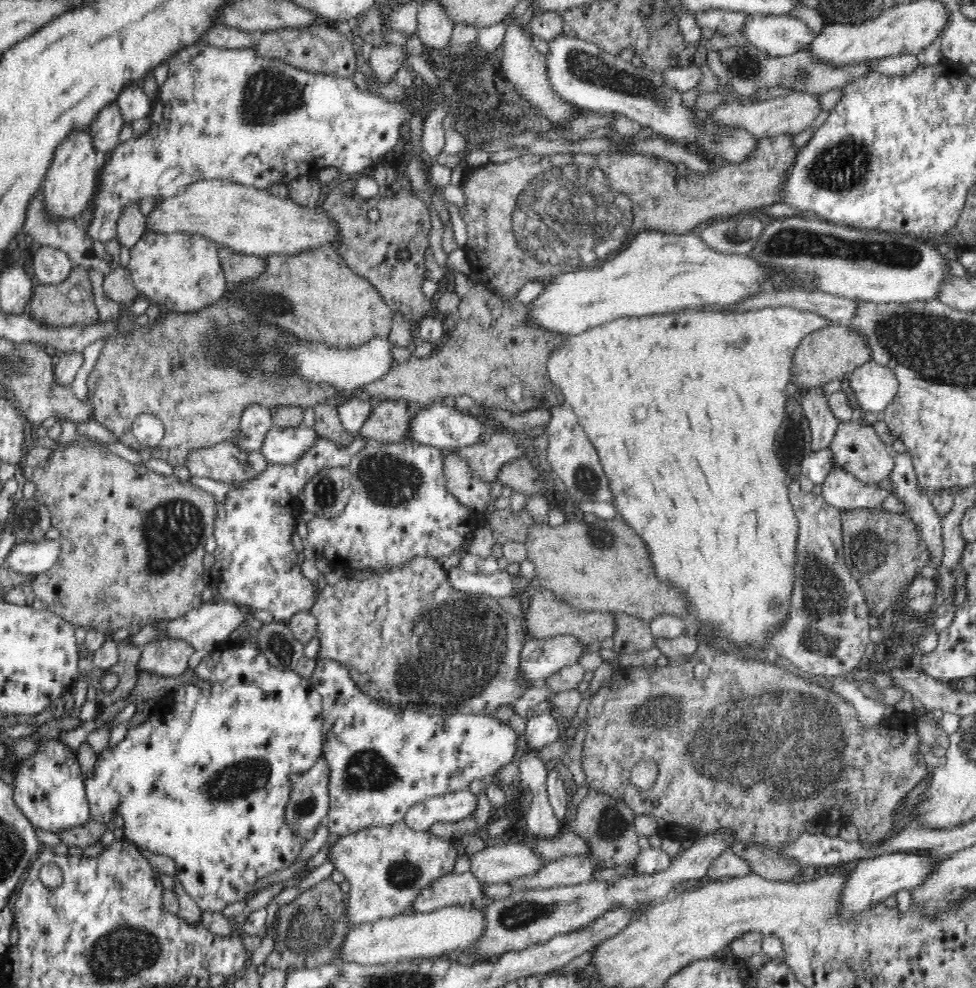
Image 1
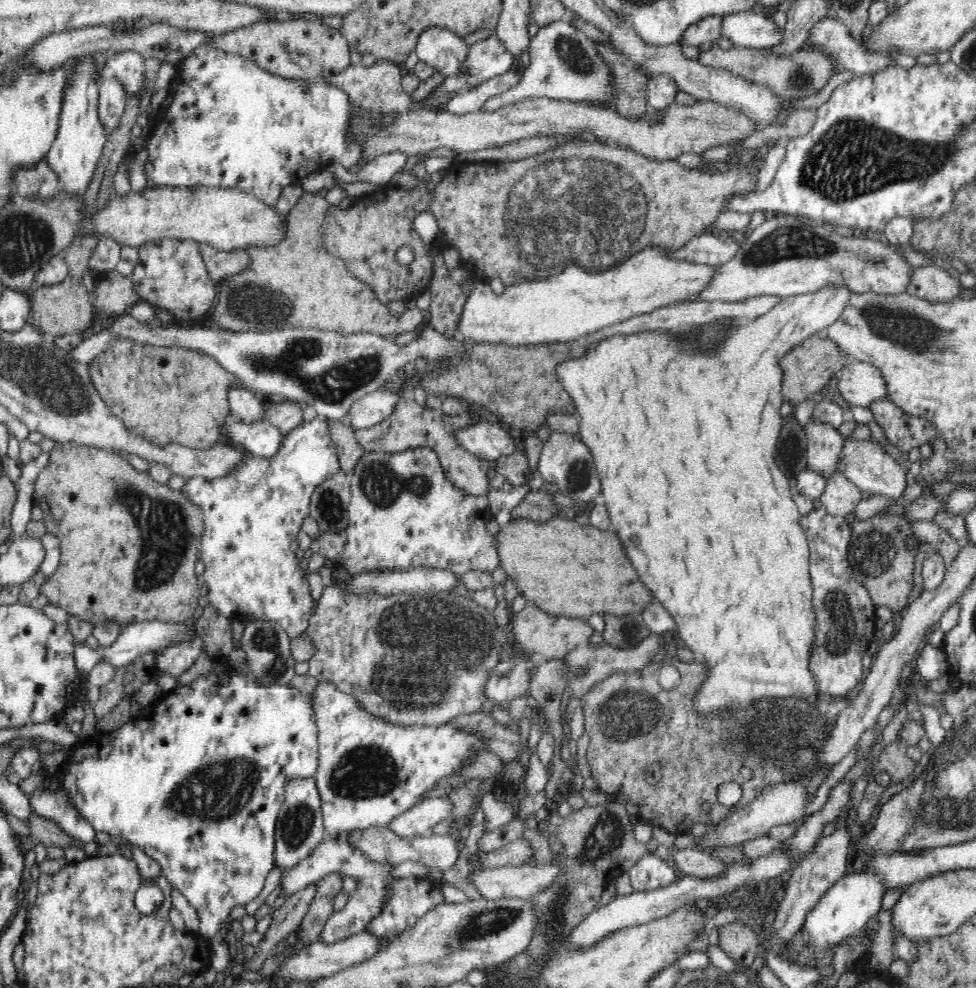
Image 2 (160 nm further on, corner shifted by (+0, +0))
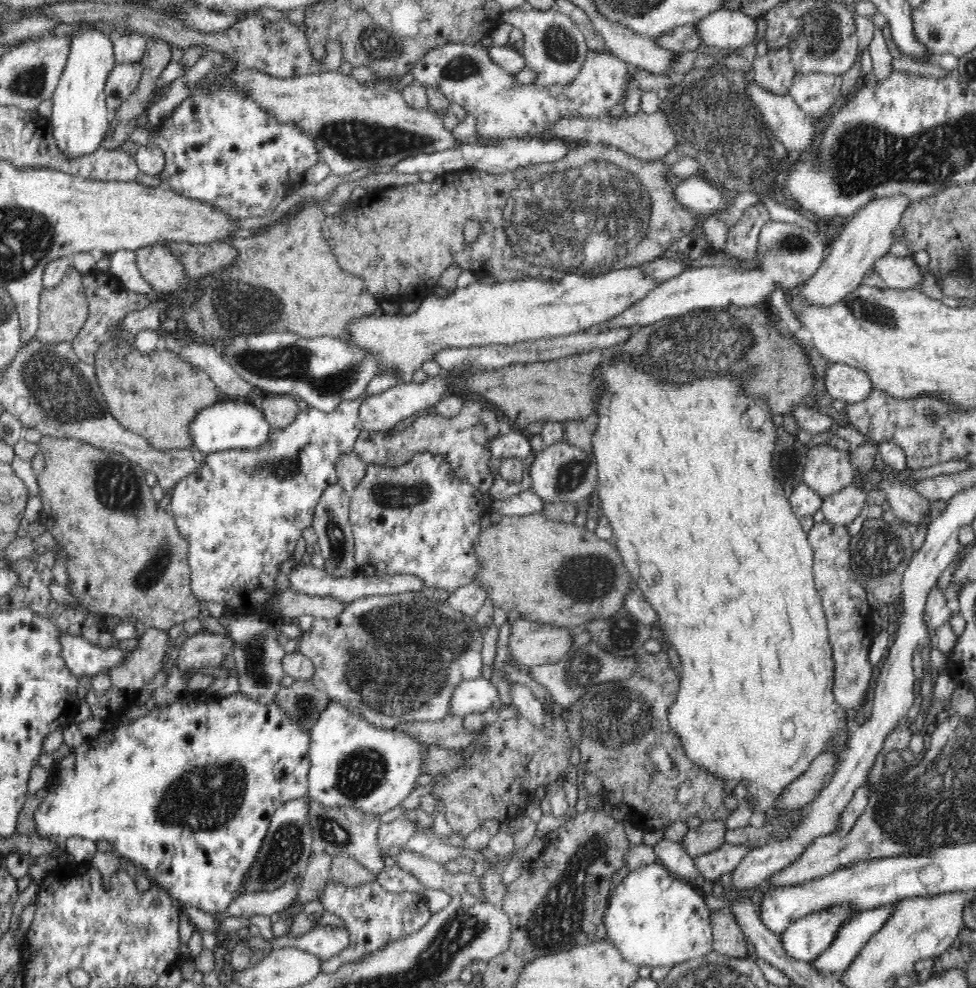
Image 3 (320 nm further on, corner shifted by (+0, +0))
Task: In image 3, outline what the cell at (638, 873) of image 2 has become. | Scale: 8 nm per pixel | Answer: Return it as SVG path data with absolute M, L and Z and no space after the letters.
M659 861L647 863L630 871L622 882L614 888L609 896L604 913L606 934L620 947L626 961L637 966L676 966L681 962L697 957L706 957L713 953L713 928L710 920L710 910L700 894L697 894L688 882L674 876Z

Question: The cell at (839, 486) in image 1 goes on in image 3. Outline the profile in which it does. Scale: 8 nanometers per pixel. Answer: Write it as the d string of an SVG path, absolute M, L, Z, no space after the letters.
M855 484L834 492L832 496L824 498L821 504L825 520L847 527L860 516L862 507L866 504L866 496L866 493L860 491Z

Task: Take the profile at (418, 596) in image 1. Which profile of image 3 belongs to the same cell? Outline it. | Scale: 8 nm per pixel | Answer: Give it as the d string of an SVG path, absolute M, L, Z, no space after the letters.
M408 592L408 593L400 593L395 595L386 595L386 596L369 596L366 598L361 598L351 603L348 603L342 611L339 612L338 615L334 615L331 618L320 618L314 619L313 625L310 627L308 631L305 632L301 641L298 642L298 649L304 655L307 656L314 665L314 675L312 675L311 682L316 686L316 689L326 692L329 695L330 700L337 700L338 703L345 704L346 708L349 708L350 712L354 712L354 714L358 714L364 717L368 722L372 724L377 724L378 726L383 726L384 728L394 728L395 726L402 726L402 725L413 725L414 722L418 724L426 724L428 722L440 722L442 718L446 718L449 715L450 709L453 706L451 704L453 702L453 694L454 690L457 689L458 684L461 681L465 681L466 679L476 679L479 678L481 675L488 672L488 669L482 665L482 650L486 650L486 626L482 626L482 622L478 622L478 614L474 618L470 618L462 612L458 612L458 610L454 610L454 608L450 608L448 606L448 601L437 600L434 596L423 596L423 597L416 597L415 593Z

